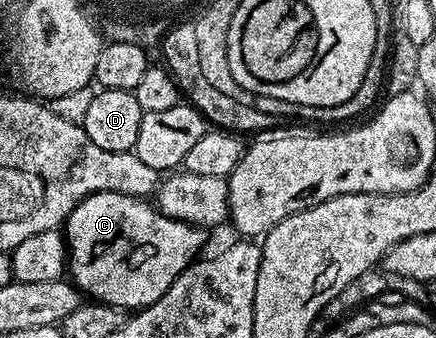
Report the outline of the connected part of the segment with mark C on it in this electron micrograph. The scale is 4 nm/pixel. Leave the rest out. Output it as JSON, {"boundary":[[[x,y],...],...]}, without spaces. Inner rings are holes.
{"boundary":[[[111,190],[96,192],[77,206],[64,223],[64,237],[68,251],[68,274],[83,295],[118,306],[127,312],[137,312],[150,306],[199,257],[198,249],[205,244],[206,238],[197,226],[176,221],[167,214],[159,212],[149,201],[133,198],[131,194],[117,194]]]}

